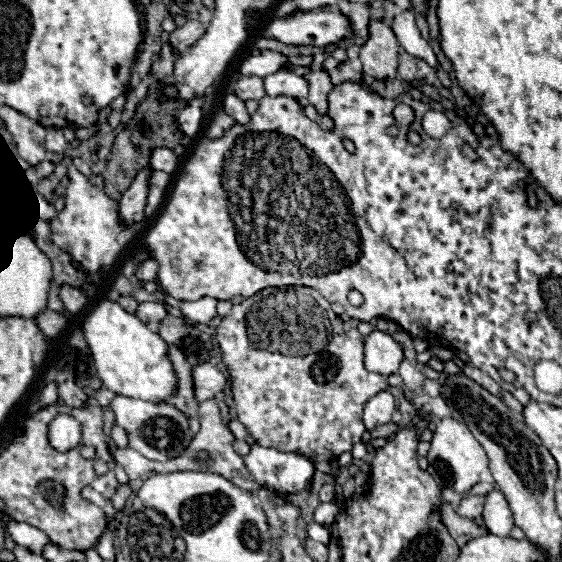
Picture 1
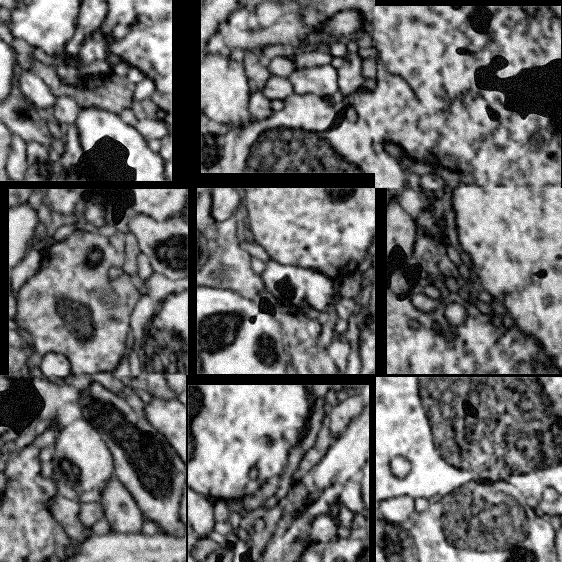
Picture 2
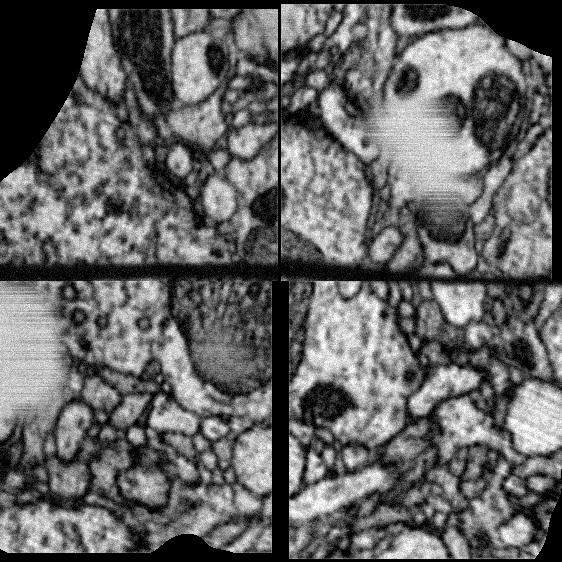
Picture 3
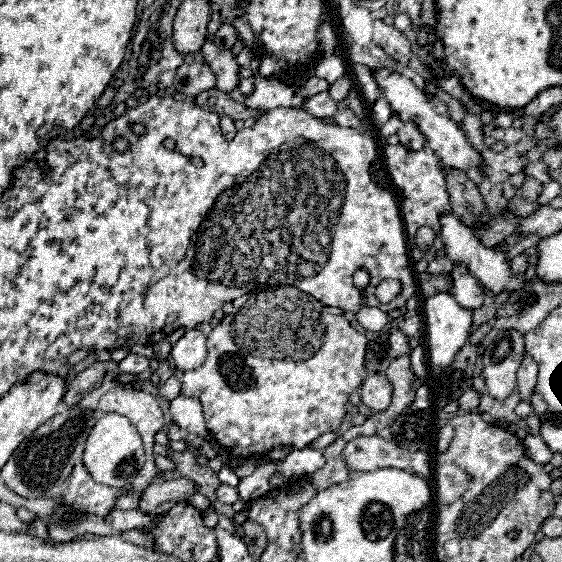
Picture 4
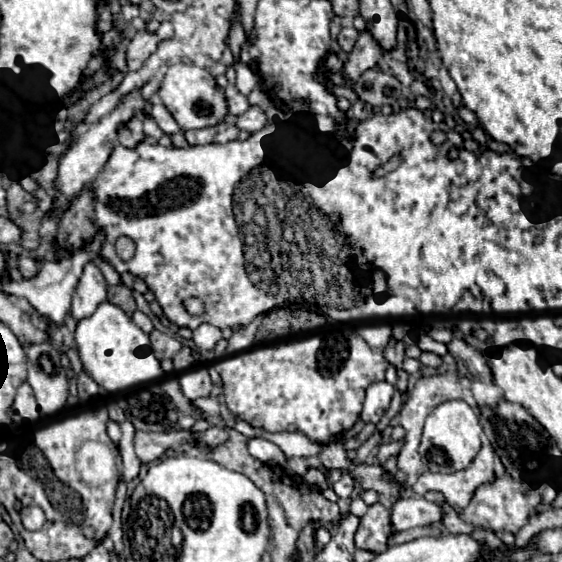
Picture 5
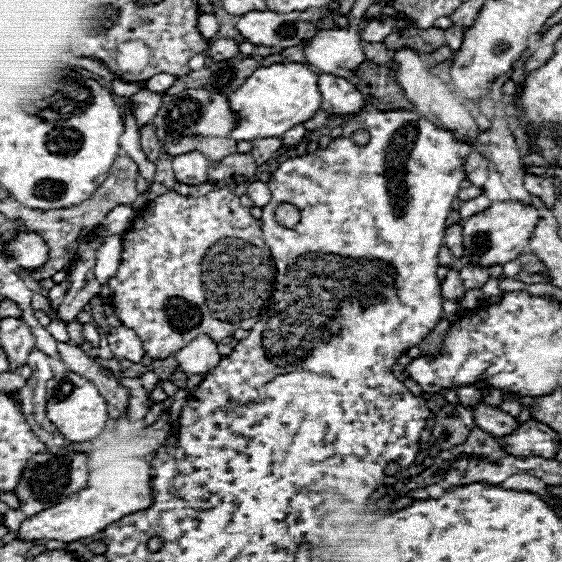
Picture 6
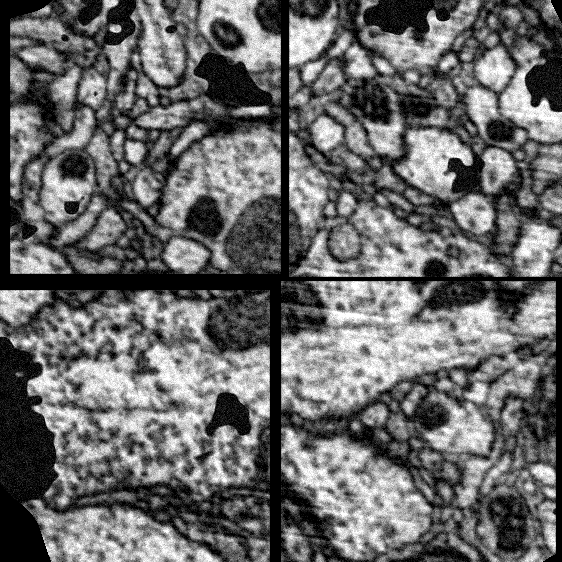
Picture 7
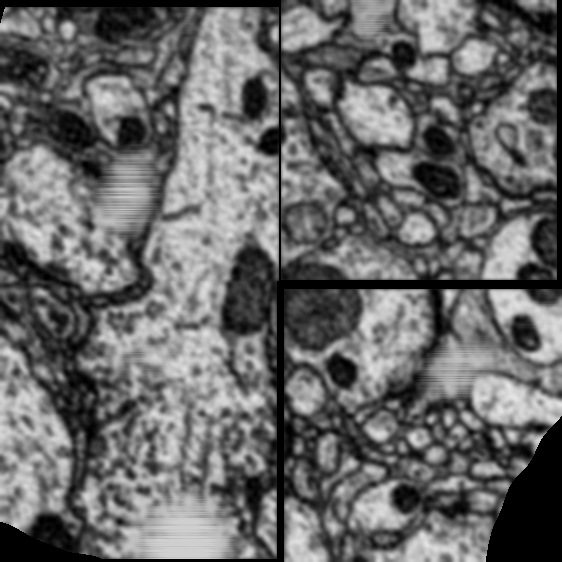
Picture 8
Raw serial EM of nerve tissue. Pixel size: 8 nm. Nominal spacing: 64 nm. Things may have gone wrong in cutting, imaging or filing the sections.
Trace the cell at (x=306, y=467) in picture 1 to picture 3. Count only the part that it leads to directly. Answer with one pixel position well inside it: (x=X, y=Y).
(x=356, y=134)

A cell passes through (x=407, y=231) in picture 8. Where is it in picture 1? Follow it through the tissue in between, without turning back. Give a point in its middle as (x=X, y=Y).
(x=208, y=380)

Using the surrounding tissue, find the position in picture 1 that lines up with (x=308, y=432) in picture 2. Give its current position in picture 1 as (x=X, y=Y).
(x=140, y=55)

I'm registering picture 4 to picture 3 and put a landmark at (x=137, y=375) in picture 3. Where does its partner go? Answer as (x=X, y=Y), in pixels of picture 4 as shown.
(x=220, y=114)

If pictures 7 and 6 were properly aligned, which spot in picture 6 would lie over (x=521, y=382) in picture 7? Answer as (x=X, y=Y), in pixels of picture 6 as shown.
(x=512, y=146)

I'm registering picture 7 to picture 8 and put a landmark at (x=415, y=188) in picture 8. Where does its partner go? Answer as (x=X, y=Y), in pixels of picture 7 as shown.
(x=370, y=130)

